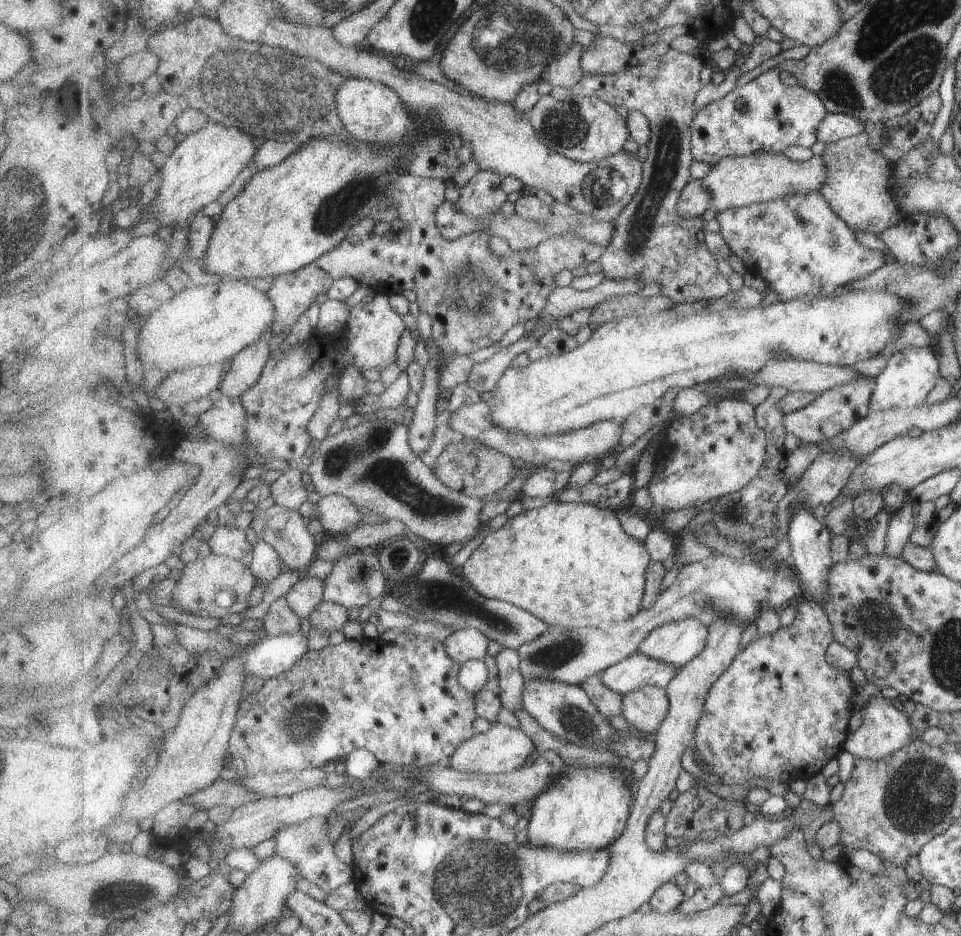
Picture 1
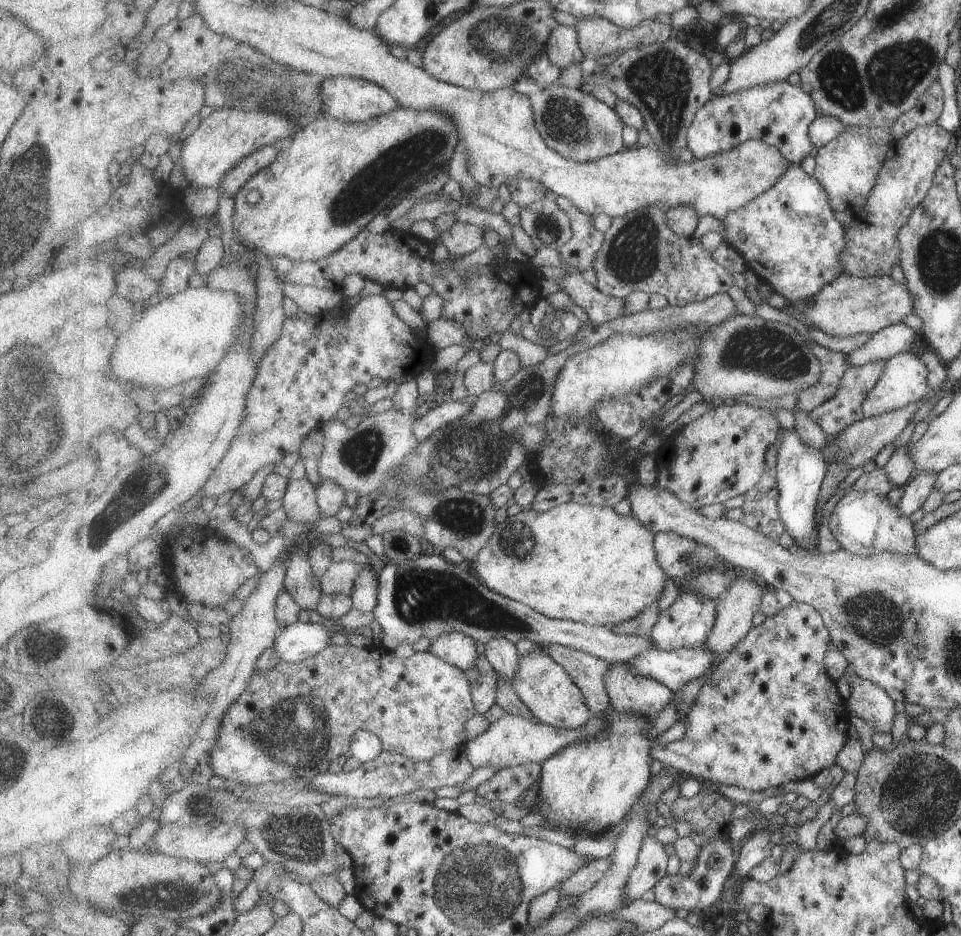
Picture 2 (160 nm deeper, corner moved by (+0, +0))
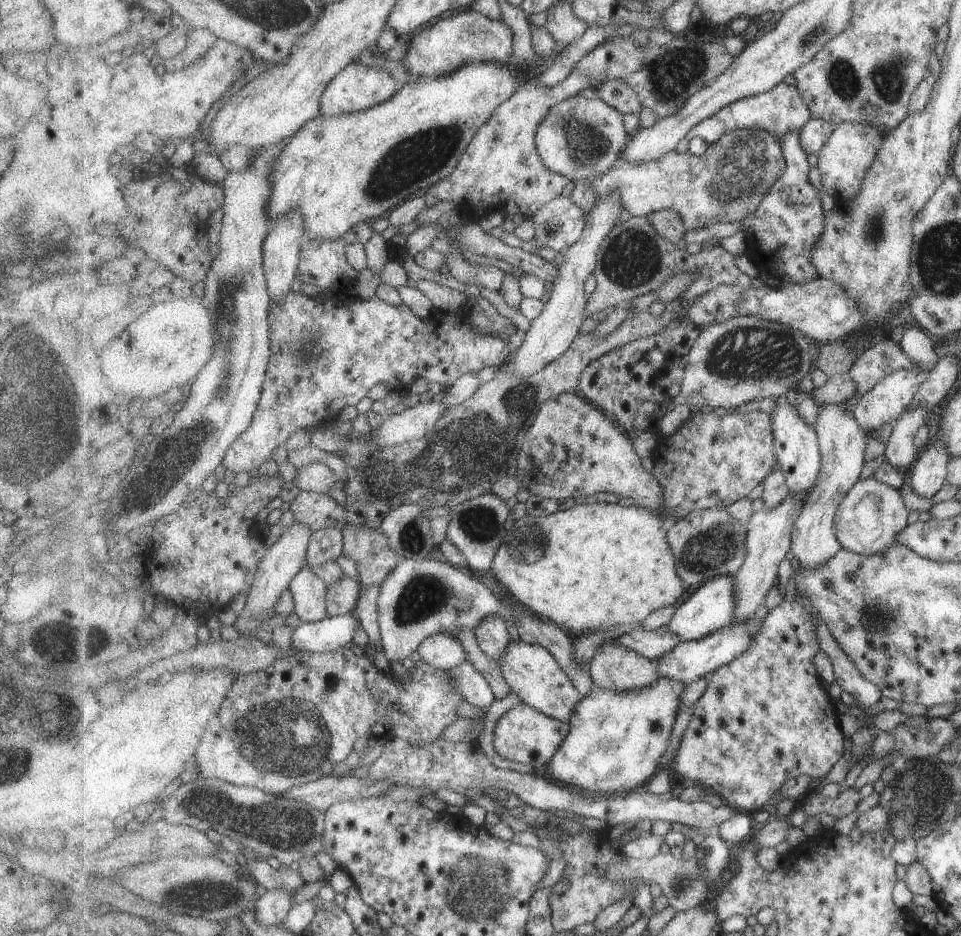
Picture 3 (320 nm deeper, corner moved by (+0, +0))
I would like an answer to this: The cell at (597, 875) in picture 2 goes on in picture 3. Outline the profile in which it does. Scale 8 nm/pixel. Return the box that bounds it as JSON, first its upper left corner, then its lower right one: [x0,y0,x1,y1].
[606,847,714,910]

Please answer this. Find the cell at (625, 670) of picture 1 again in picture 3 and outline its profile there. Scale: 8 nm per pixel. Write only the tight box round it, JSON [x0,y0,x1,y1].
[657,617,763,684]

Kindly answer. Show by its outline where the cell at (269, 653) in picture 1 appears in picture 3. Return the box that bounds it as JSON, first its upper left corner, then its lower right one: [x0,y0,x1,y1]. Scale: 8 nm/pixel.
[292,612,360,653]

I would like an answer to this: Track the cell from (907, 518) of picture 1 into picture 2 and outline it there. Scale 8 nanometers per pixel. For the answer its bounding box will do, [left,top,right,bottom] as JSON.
[897,471,936,517]

